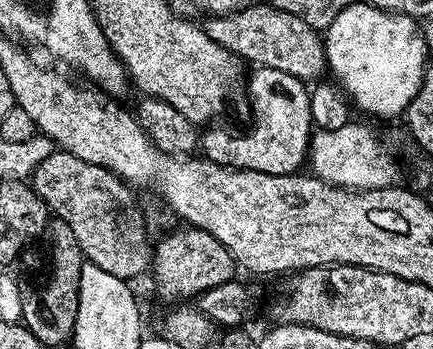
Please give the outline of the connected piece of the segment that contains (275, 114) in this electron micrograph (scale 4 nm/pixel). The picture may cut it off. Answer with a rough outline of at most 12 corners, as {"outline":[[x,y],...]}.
{"outline":[[258,67],[254,124],[217,125],[201,154],[221,167],[293,175],[314,118],[303,80]]}

